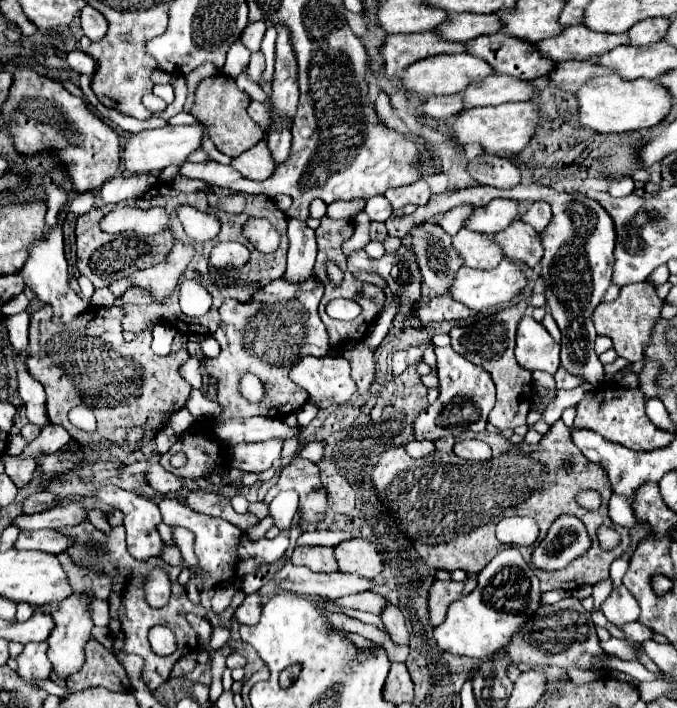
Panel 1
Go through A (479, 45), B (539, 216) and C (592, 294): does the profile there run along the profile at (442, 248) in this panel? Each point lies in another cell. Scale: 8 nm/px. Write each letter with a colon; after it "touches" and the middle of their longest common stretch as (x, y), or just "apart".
A: apart
B: apart
C: touches (415, 225)

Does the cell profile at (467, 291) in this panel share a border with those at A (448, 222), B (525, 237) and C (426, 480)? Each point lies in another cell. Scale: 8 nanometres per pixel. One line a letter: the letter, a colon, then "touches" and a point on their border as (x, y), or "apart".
A: apart
B: touches (511, 259)
C: apart

